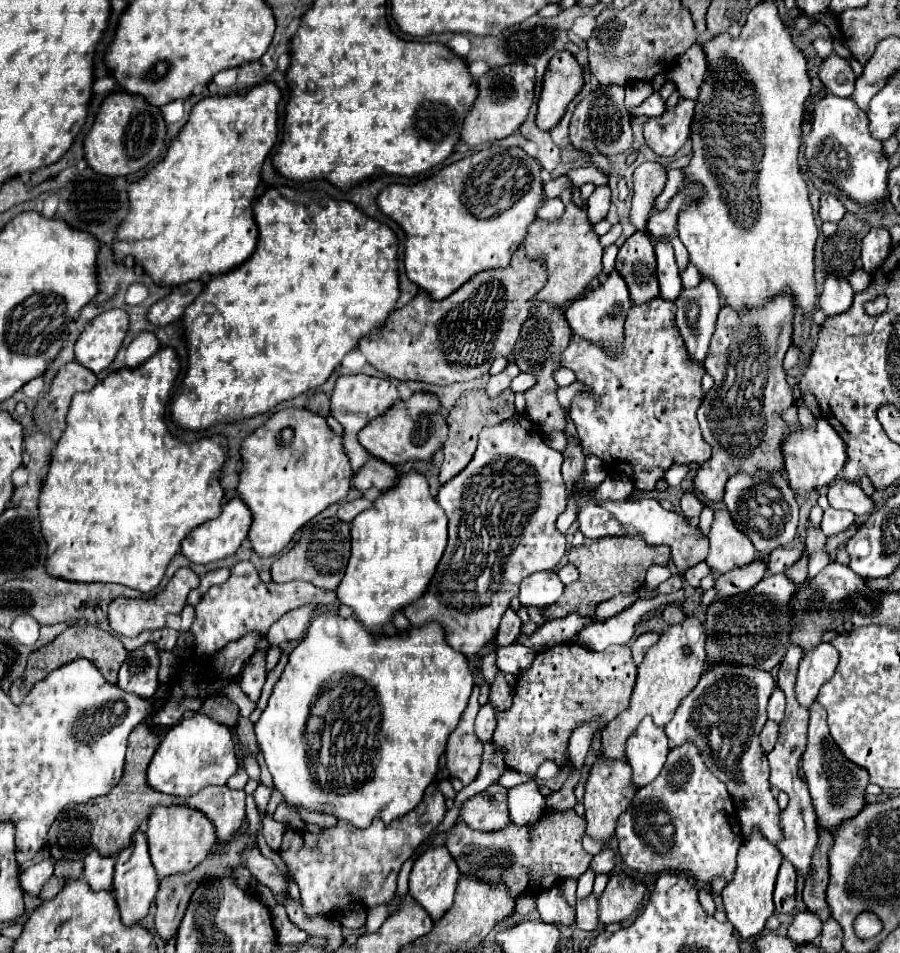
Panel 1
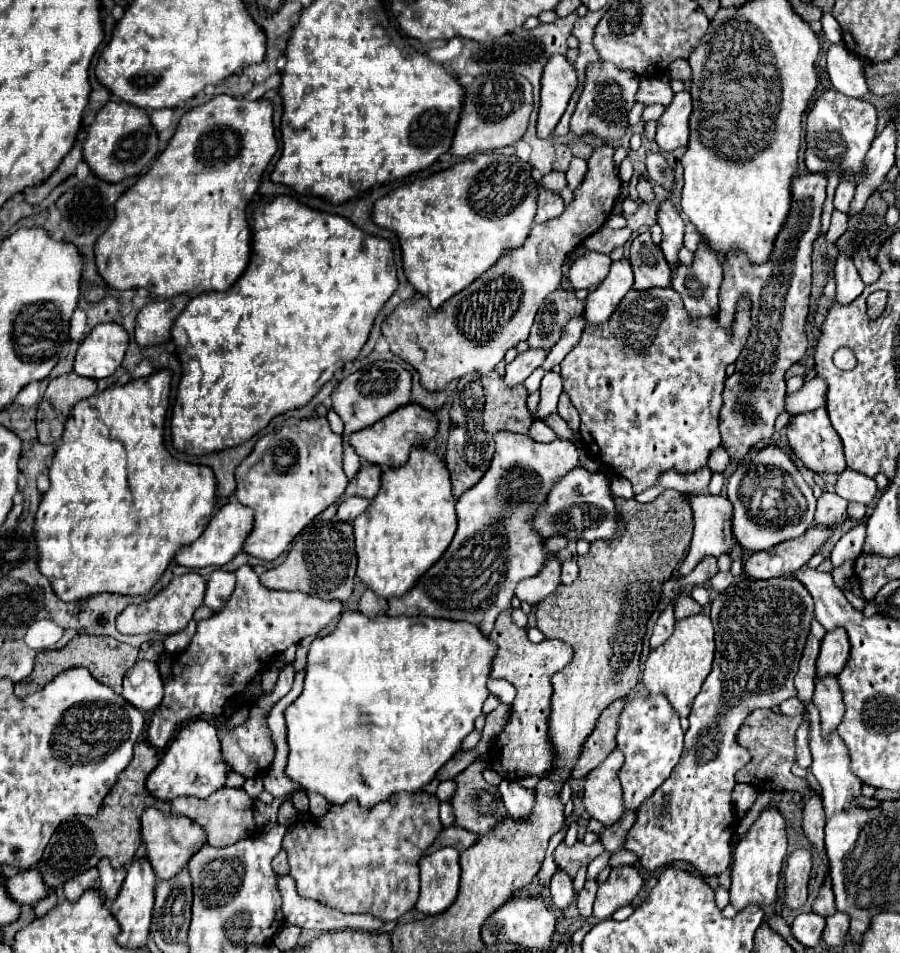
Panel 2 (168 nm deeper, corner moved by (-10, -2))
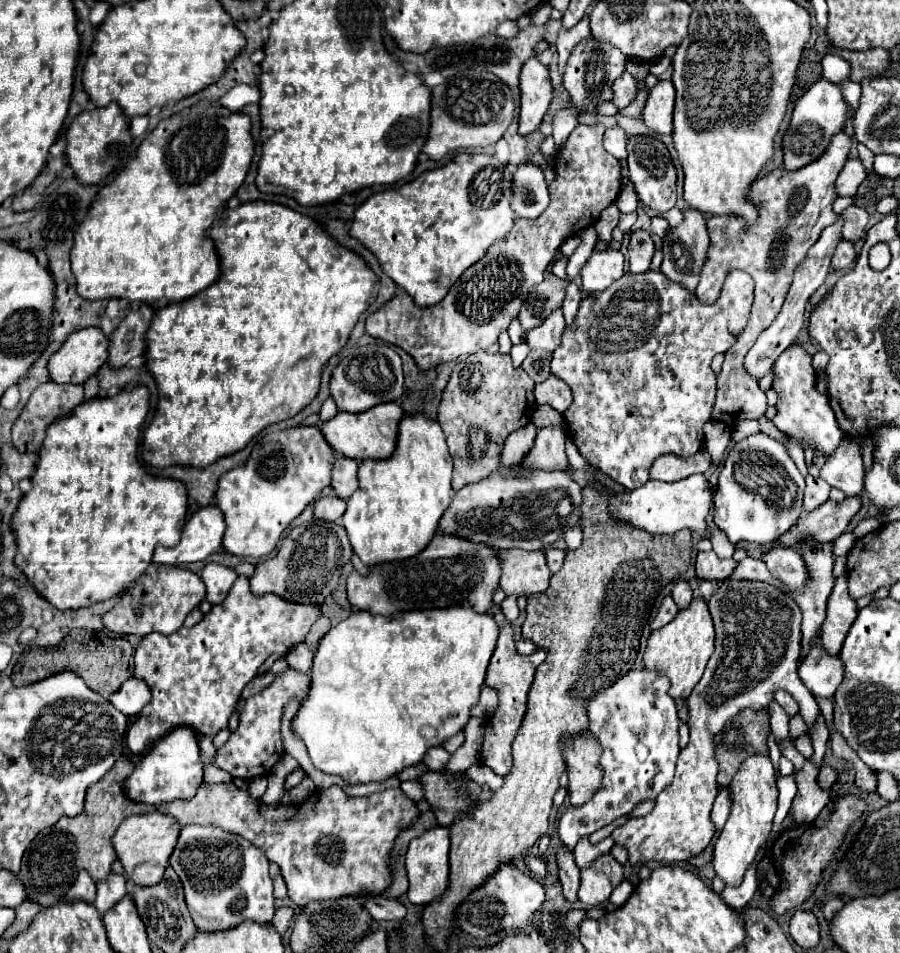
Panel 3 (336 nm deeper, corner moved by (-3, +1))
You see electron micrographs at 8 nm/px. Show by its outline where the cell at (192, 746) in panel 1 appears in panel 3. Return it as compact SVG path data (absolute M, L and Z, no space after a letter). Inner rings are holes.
M175 727L171 733L161 737L149 749L149 753L141 759L141 763L133 769L133 773L123 781L123 791L135 803L161 805L175 799L195 797L201 783L203 783L203 765L197 735L191 729Z

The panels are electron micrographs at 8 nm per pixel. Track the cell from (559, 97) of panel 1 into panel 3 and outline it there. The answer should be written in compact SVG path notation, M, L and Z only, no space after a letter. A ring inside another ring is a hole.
M535 57L527 59L527 65L523 65L519 75L519 89L519 133L529 135L539 127L553 97L549 69L541 65Z

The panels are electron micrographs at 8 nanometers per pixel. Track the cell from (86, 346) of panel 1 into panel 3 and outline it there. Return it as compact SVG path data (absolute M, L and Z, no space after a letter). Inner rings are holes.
M97 327L71 333L51 355L47 369L55 383L85 383L107 361L107 337Z

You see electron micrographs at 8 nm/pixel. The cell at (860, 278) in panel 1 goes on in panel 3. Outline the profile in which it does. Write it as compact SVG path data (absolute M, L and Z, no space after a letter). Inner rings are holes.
M855 205L847 207L841 215L843 215L843 221L845 221L845 225L843 225L843 239L855 243L861 237L863 229L865 229L865 225L869 221L869 215L865 213L865 209L855 207Z

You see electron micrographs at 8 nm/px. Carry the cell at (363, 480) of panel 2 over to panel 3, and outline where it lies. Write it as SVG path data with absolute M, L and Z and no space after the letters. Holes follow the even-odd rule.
M335 457L331 471L331 487L339 499L349 499L349 495L357 489L357 461L347 457Z

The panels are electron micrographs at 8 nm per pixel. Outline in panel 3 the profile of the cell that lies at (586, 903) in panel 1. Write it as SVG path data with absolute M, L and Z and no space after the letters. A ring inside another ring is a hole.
M561 847L557 851L557 865L559 865L559 879L563 885L563 895L567 897L567 901L575 903L581 879L579 879L579 867L575 865L573 855L567 847Z

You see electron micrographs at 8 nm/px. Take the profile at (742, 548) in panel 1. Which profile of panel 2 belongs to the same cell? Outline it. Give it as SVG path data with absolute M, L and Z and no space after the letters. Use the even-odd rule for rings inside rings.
M698 494L698 496L688 496L692 504L692 514L694 514L694 536L690 542L690 550L682 566L678 568L680 576L686 576L694 568L694 560L700 560L704 556L722 556L722 554L732 554L732 550L738 546L732 534L732 504L724 496L710 496L710 494Z

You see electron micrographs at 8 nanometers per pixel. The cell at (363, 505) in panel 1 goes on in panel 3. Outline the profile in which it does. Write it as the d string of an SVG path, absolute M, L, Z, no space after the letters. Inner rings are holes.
M321 497L313 503L313 515L321 521L337 521L343 517L347 503L339 497Z

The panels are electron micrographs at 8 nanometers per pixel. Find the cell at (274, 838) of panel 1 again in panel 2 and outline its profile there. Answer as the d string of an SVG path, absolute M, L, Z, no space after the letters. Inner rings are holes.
M280 850L278 854L276 854L276 858L272 860L272 868L274 868L274 872L280 872L280 874L288 874L288 856L286 856L286 852L284 850Z

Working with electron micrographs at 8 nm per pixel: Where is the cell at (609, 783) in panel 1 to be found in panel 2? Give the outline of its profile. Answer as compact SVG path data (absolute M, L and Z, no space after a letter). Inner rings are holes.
M616 748L600 766L596 766L586 776L584 806L588 814L596 818L602 826L616 824L626 812L626 808L622 808L622 784L618 780L622 764L624 756Z

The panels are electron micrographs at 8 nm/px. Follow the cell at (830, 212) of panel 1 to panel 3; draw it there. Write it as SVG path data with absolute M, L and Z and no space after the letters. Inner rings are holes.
M849 159L843 167L843 171L839 173L835 187L841 197L847 197L847 195L853 197L865 177L867 177L867 171L865 171L861 159Z

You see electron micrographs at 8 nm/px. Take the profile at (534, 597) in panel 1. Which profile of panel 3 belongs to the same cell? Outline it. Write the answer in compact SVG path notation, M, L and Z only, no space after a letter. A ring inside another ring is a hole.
M499 549L501 579L499 585L507 595L533 595L543 593L549 587L551 571L547 567L543 551L523 549Z

